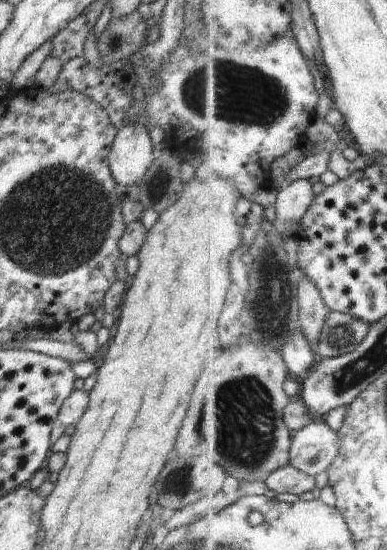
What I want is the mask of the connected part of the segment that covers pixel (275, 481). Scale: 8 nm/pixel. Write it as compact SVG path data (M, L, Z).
M292 464L277 469L264 484L275 491L275 494L288 493L298 496L315 491L317 487L317 481L311 475L296 469Z

